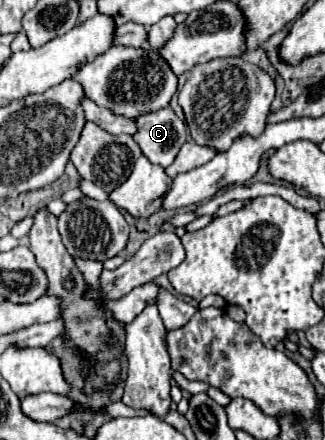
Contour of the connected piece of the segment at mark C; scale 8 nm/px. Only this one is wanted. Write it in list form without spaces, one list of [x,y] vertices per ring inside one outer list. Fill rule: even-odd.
[[[170,107],[140,115],[136,127],[138,131],[132,137],[142,155],[160,167],[168,167],[186,141],[186,125]]]

